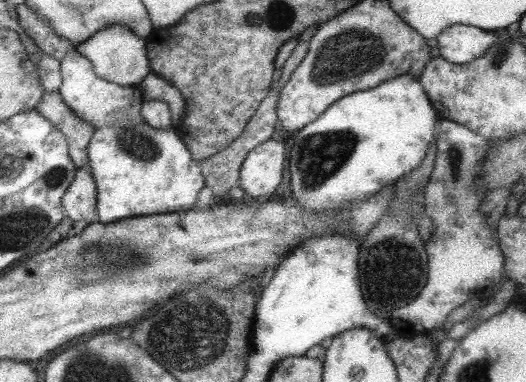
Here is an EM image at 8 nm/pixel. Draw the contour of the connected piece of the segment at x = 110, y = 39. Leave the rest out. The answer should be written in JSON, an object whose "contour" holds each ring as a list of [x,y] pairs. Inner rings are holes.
{"contour":[[[121,24],[104,27],[82,44],[74,48],[93,64],[94,71],[103,79],[120,86],[135,86],[150,72],[146,56],[146,39],[138,38],[129,28]]]}

